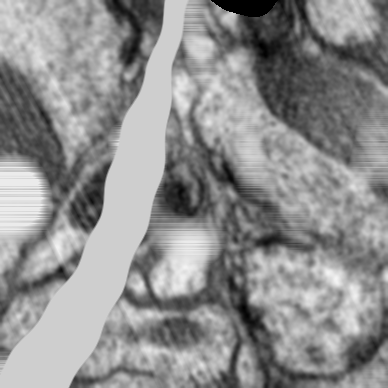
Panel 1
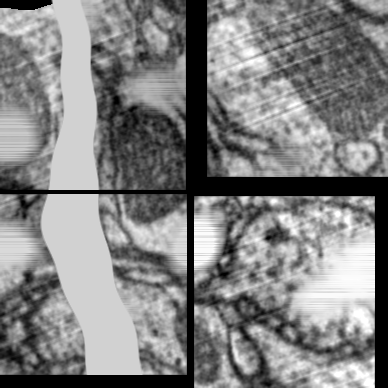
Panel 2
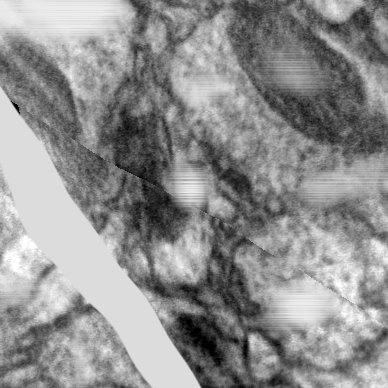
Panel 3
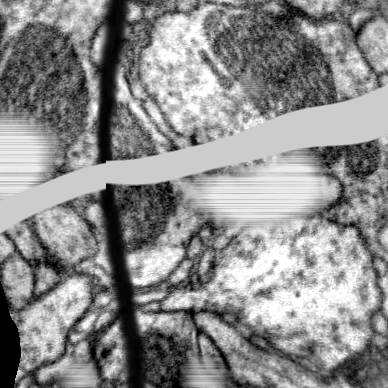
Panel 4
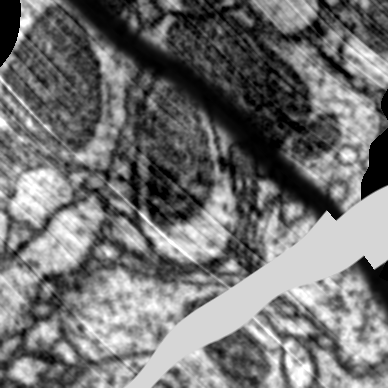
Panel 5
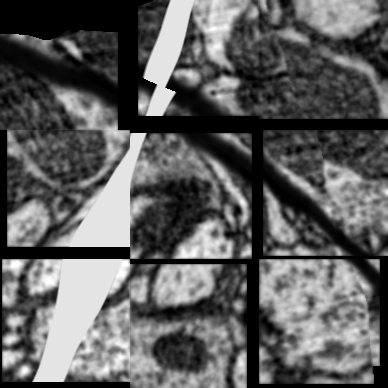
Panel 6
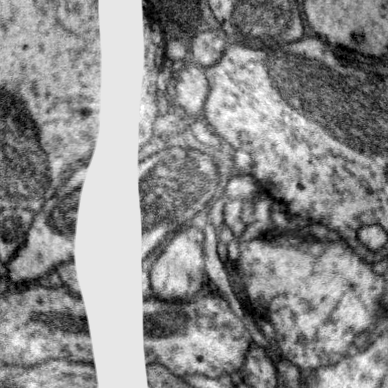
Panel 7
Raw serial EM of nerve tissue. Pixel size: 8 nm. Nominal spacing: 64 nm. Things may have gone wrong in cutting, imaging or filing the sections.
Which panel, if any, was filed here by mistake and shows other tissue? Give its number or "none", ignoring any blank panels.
none

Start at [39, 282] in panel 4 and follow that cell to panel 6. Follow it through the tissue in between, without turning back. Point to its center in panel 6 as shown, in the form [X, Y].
[10, 296]

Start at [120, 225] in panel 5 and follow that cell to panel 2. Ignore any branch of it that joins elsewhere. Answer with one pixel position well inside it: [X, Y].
[114, 231]

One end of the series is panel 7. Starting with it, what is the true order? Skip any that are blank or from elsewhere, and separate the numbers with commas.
7, 1, 6, 3, 5, 2, 4

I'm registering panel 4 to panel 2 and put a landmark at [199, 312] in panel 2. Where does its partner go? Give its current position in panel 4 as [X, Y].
[169, 319]

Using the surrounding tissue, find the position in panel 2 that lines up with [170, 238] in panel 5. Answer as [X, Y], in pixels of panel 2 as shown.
[148, 239]

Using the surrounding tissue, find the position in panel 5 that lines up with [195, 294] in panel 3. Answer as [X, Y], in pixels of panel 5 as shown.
[208, 275]

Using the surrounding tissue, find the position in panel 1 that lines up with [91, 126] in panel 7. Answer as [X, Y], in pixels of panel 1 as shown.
[91, 117]

